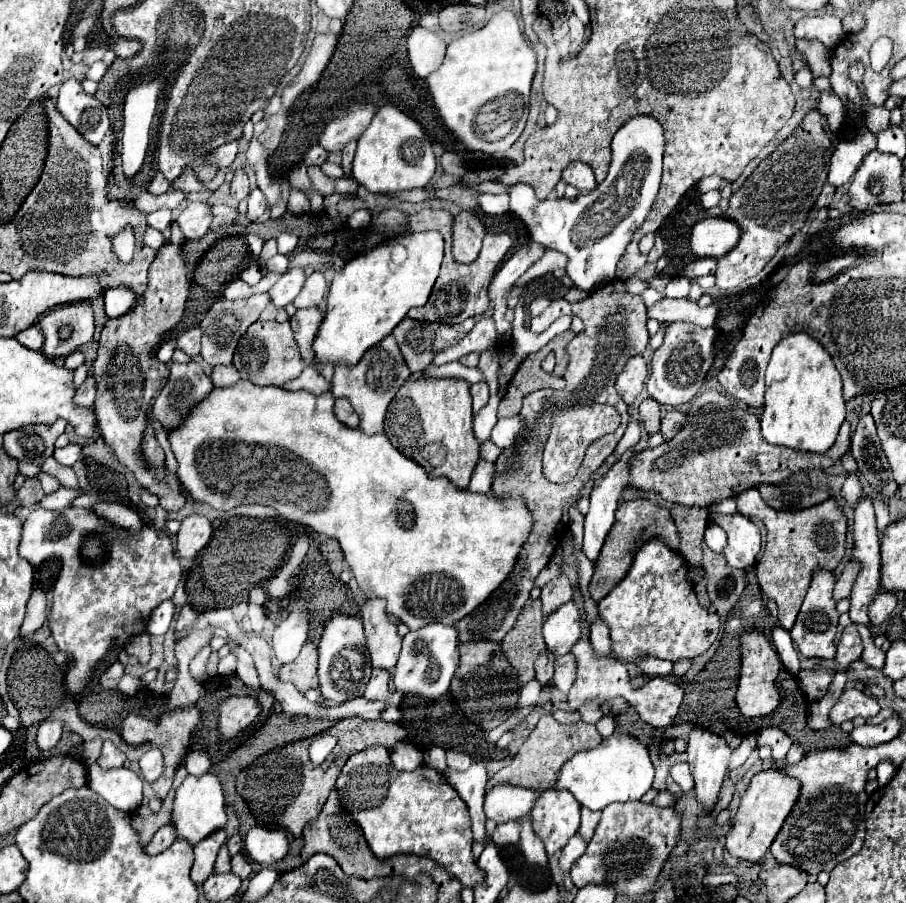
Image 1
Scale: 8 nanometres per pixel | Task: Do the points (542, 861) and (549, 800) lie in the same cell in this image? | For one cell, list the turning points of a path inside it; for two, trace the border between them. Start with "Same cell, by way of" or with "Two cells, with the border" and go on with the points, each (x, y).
Two cells, with the border (529, 815), (532, 829), (536, 837), (544, 844), (546, 853), (549, 856)

